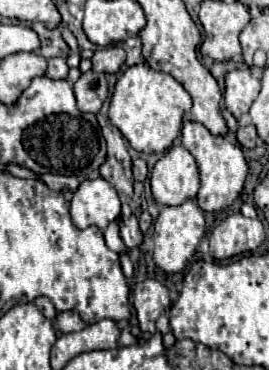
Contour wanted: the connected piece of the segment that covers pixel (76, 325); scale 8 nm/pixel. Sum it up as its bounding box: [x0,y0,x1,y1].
[57,312,87,334]

